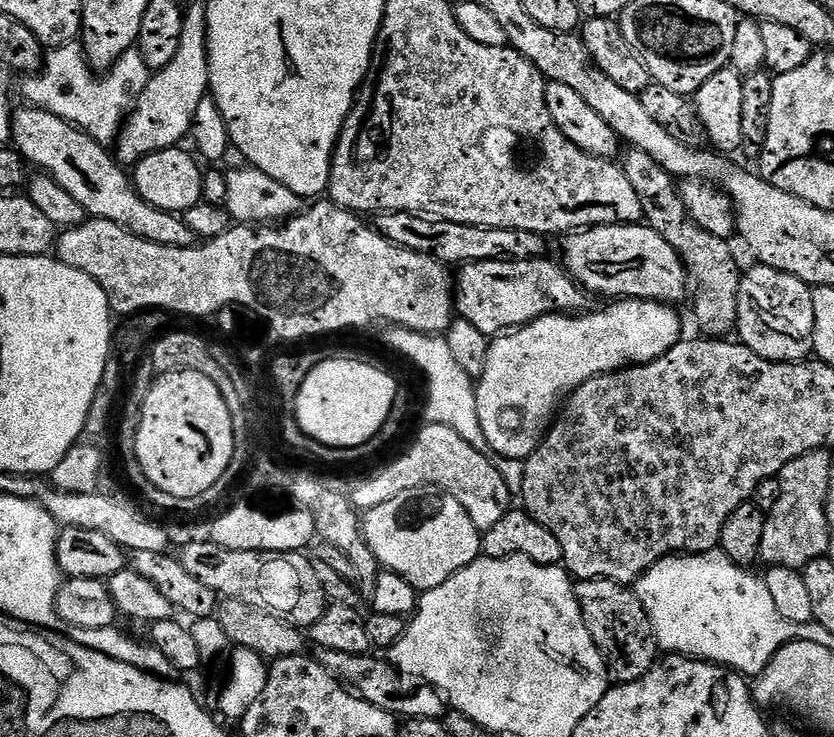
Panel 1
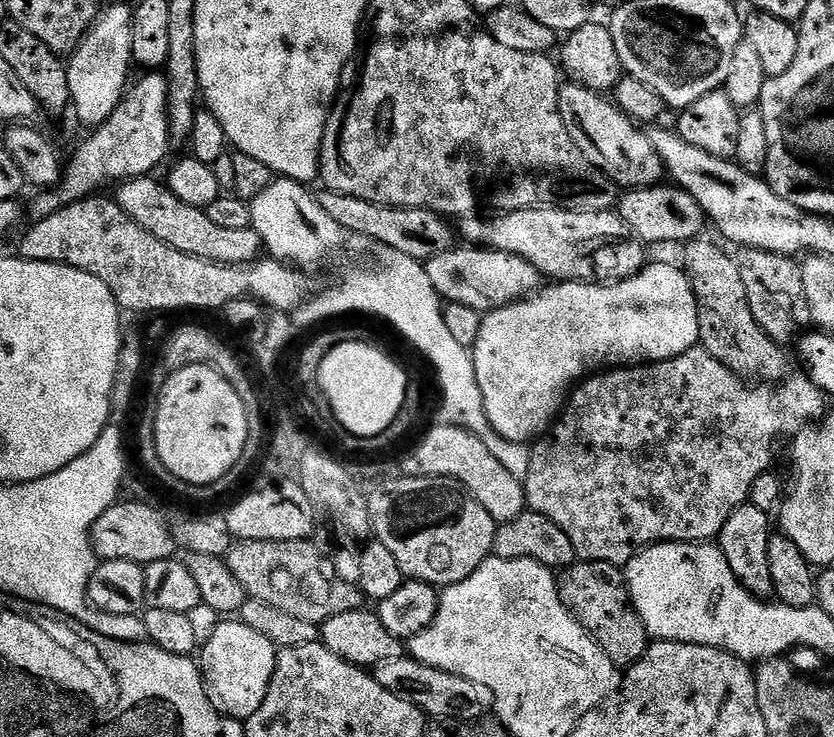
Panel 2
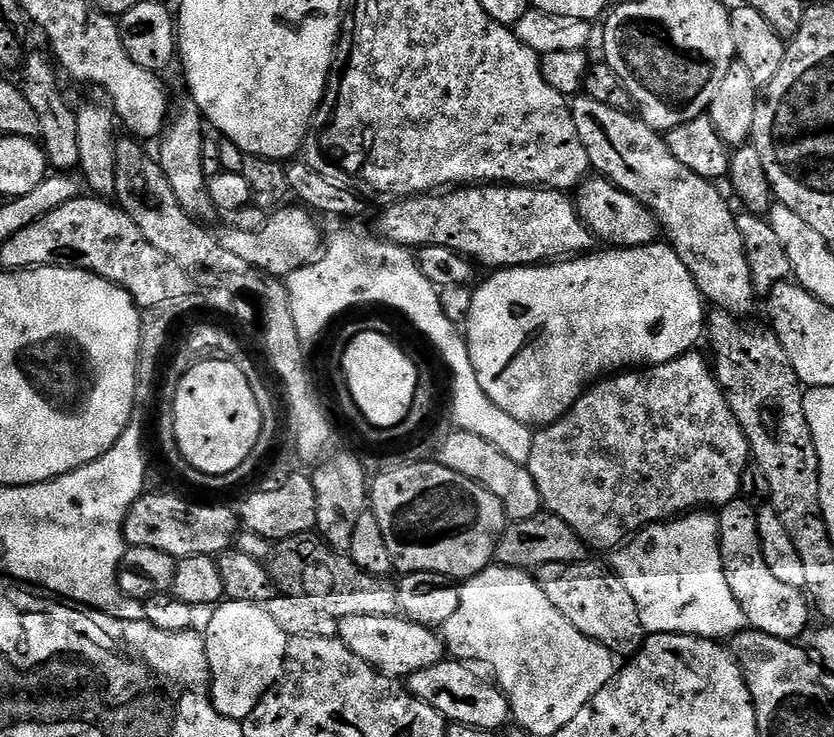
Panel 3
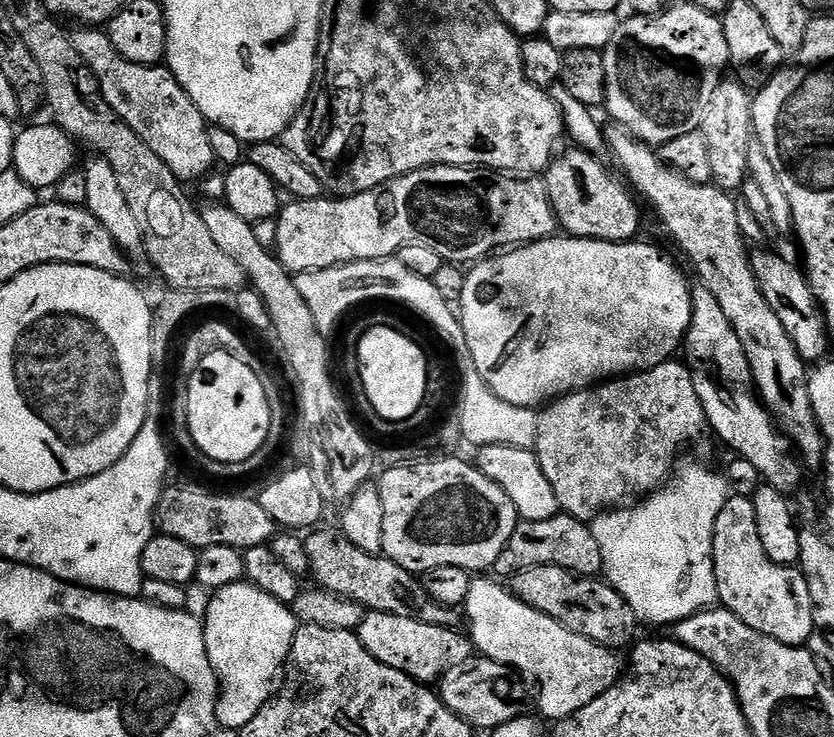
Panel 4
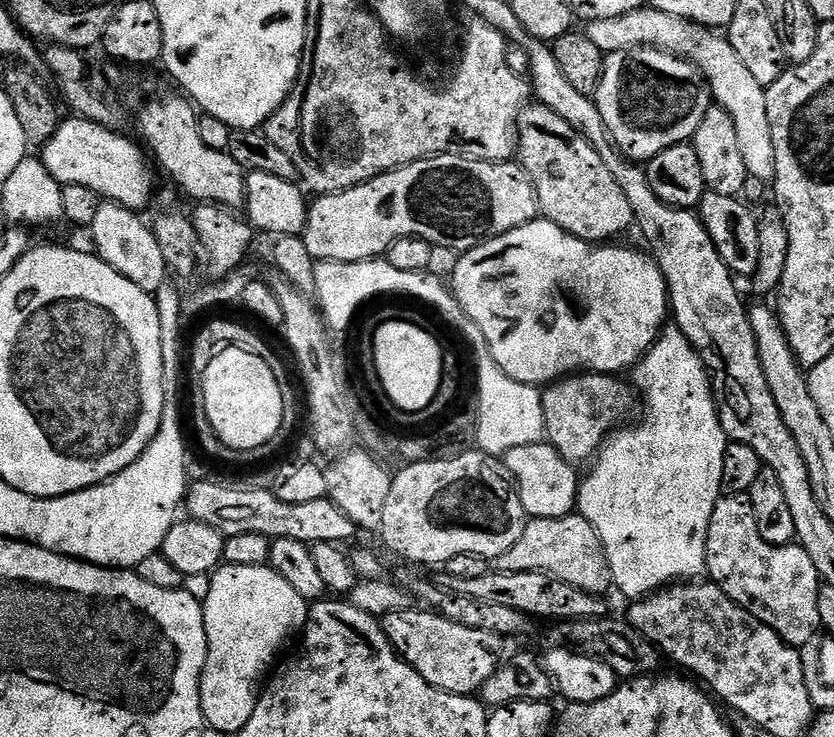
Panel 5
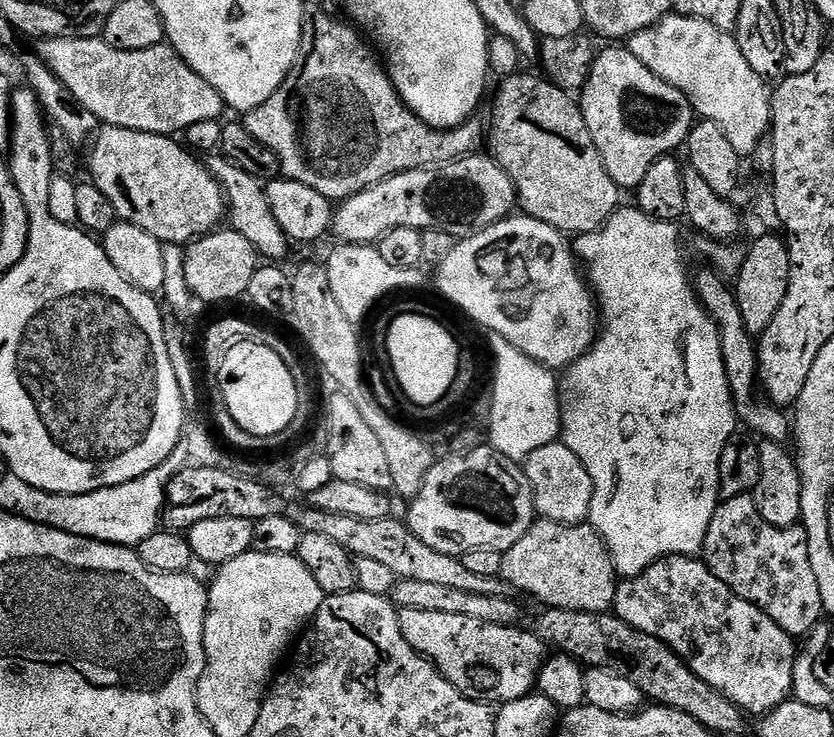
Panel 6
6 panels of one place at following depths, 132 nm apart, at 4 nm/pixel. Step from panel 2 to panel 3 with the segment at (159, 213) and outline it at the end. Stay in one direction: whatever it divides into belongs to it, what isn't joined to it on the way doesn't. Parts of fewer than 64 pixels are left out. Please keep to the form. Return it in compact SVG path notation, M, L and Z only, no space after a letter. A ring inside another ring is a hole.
M303 206L288 207L276 208L269 215L262 230L246 233L236 227L228 226L224 233L219 233L220 244L226 250L230 250L235 257L242 258L267 276L286 278L294 270L305 268L313 263L315 256L312 255L315 252L317 255L321 251L322 232L320 236L320 228L316 225L317 217L309 209Z

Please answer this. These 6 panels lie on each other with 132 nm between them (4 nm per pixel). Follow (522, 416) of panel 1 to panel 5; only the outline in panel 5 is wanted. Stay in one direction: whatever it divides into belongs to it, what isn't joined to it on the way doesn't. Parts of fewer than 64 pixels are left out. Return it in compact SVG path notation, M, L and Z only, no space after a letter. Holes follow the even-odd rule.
M537 218L520 228L502 234L498 238L485 240L477 248L471 248L470 251L463 253L458 266L450 277L450 288L456 301L460 303L460 309L476 323L478 330L482 330L482 334L486 334L488 349L496 365L514 382L547 386L561 377L567 378L581 370L588 374L620 374L623 368L629 367L628 369L631 369L639 364L648 349L656 343L656 337L665 327L666 321L664 319L669 319L670 301L664 276L651 255L644 253L643 256L642 253L631 252L628 248L612 247L616 246L597 246L595 243L579 240L570 233L562 231L554 222Z

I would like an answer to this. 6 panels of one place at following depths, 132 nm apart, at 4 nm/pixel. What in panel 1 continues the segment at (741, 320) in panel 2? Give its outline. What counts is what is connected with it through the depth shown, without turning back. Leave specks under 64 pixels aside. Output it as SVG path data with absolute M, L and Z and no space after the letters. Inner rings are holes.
M631 152L622 161L626 178L638 194L638 202L644 207L644 220L684 259L694 281L694 300L696 296L696 324L708 338L728 338L736 332L738 318L738 290L742 268L736 265L736 256L732 253L732 244L722 238L714 238L710 230L704 230L686 210L680 197L680 184L665 168L645 152Z

